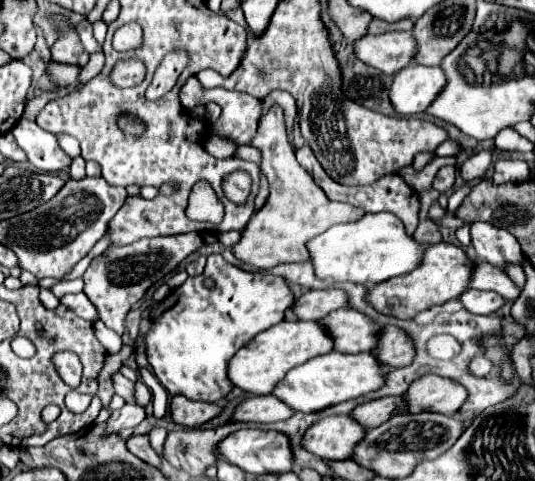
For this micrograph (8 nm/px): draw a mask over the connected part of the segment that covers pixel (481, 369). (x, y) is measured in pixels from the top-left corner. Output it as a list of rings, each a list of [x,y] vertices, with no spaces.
[[[477,353],[473,359],[471,359],[471,363],[469,363],[469,371],[473,371],[473,375],[477,375],[477,377],[487,377],[487,375],[491,375],[493,373],[493,363],[485,357],[485,355],[481,355],[481,353]]]

